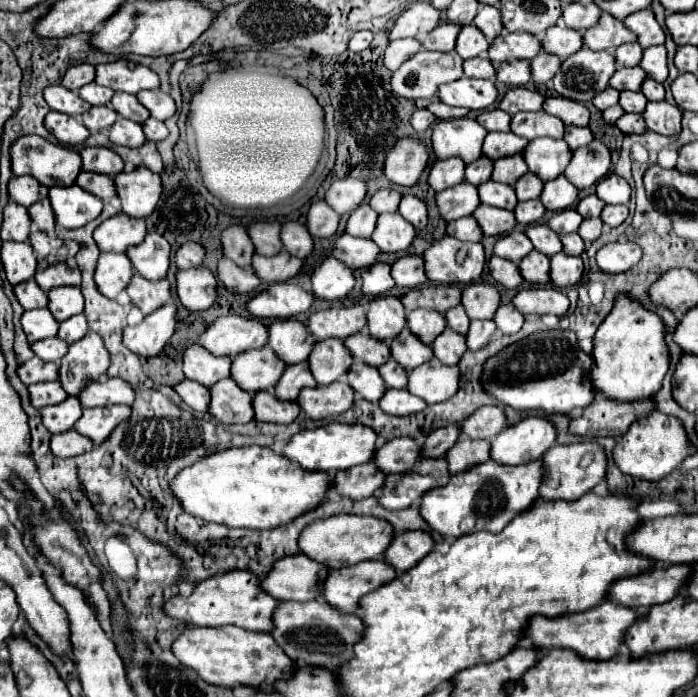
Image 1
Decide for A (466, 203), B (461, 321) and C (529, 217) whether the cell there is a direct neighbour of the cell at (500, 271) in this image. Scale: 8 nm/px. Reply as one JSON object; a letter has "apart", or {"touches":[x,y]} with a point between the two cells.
{"A":"apart","B":"apart","C":"apart"}

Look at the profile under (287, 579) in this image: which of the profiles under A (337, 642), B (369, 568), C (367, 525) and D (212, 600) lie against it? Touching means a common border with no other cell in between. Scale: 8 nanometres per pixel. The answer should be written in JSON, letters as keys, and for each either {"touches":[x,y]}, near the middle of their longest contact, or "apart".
{"A":{"touches":[299,601]},"B":{"touches":[322,582]},"C":{"touches":[314,560]},"D":{"touches":[266,593]}}

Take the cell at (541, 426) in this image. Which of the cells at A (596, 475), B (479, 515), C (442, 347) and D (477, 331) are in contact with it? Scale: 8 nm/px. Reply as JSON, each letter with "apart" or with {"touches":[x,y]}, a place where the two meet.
{"A":{"touches":[548,449]},"B":{"touches":[511,464]},"C":"apart","D":"apart"}

